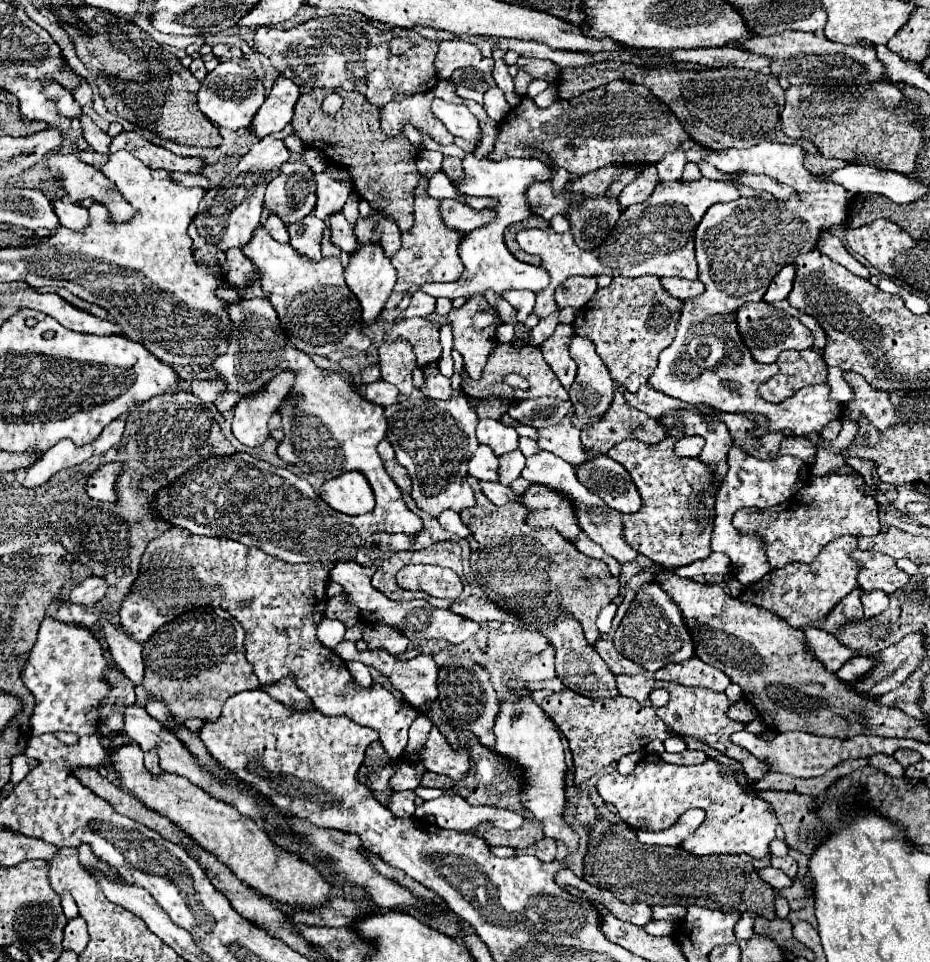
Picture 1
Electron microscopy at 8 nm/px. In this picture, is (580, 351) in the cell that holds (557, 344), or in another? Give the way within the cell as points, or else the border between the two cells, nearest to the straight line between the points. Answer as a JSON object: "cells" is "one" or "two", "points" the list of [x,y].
{"cells":"two","points":[[568,390],[575,382],[578,369],[577,363],[575,363],[568,350],[569,339],[574,334]]}

